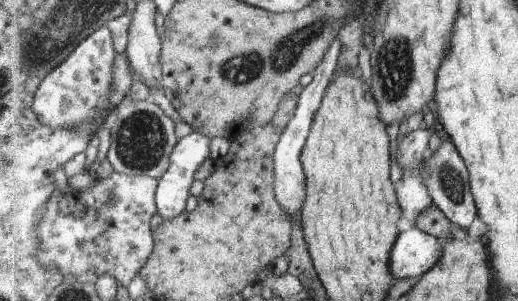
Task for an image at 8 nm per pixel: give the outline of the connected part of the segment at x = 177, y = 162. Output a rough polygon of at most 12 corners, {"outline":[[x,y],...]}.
{"outline":[[179,139],[157,188],[157,213],[174,220],[186,210],[212,140]]}

